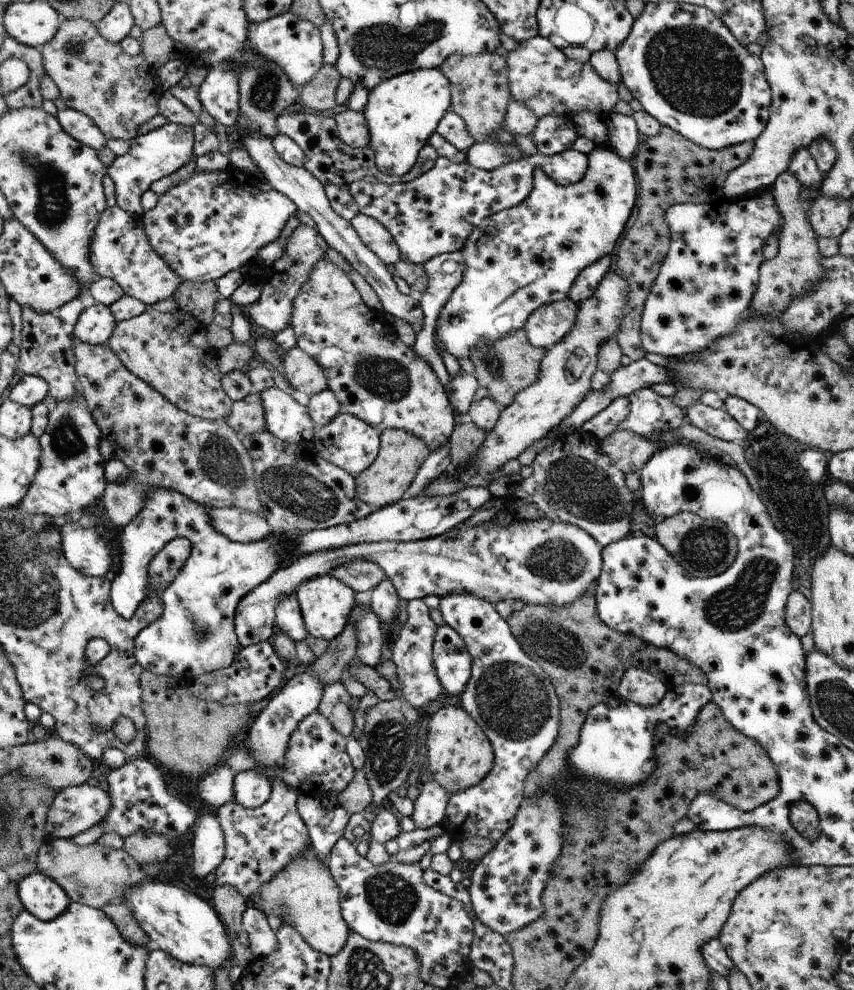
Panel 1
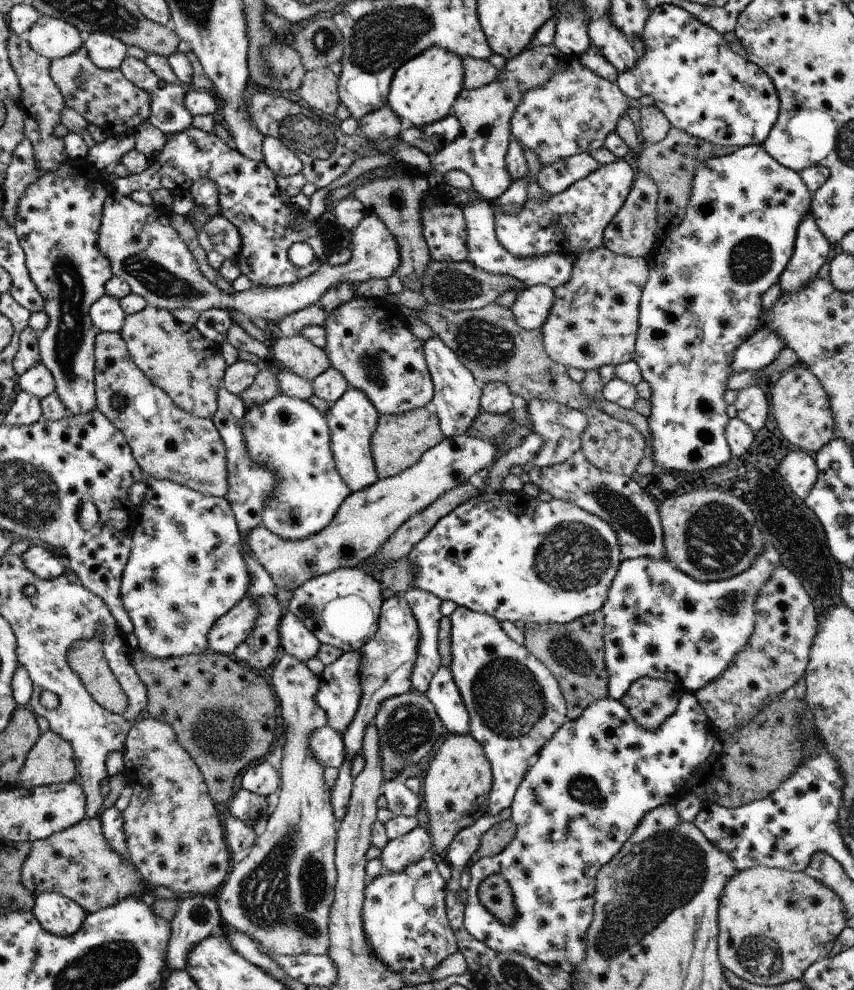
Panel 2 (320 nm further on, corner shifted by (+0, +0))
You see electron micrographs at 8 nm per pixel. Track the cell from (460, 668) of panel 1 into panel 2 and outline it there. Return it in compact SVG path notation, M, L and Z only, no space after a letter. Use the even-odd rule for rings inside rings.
M444 667L435 674L430 690L425 694L435 706L436 714L450 735L470 734L470 714L456 686L451 668Z

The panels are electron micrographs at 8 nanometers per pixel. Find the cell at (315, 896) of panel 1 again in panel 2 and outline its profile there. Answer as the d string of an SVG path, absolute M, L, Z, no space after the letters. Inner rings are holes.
M285 654L273 666L269 677L279 696L284 717L283 745L278 750L279 759L275 761L282 785L273 798L273 807L266 819L266 830L257 836L251 848L232 866L231 876L224 883L216 901L222 926L249 935L266 951L275 955L323 955L330 950L330 912L335 900L335 886L338 884L335 838L338 836L339 822L335 819L331 803L332 788L326 784L323 775L324 766L317 761L309 745L311 735L327 725L327 711L318 703L319 675L306 662Z

